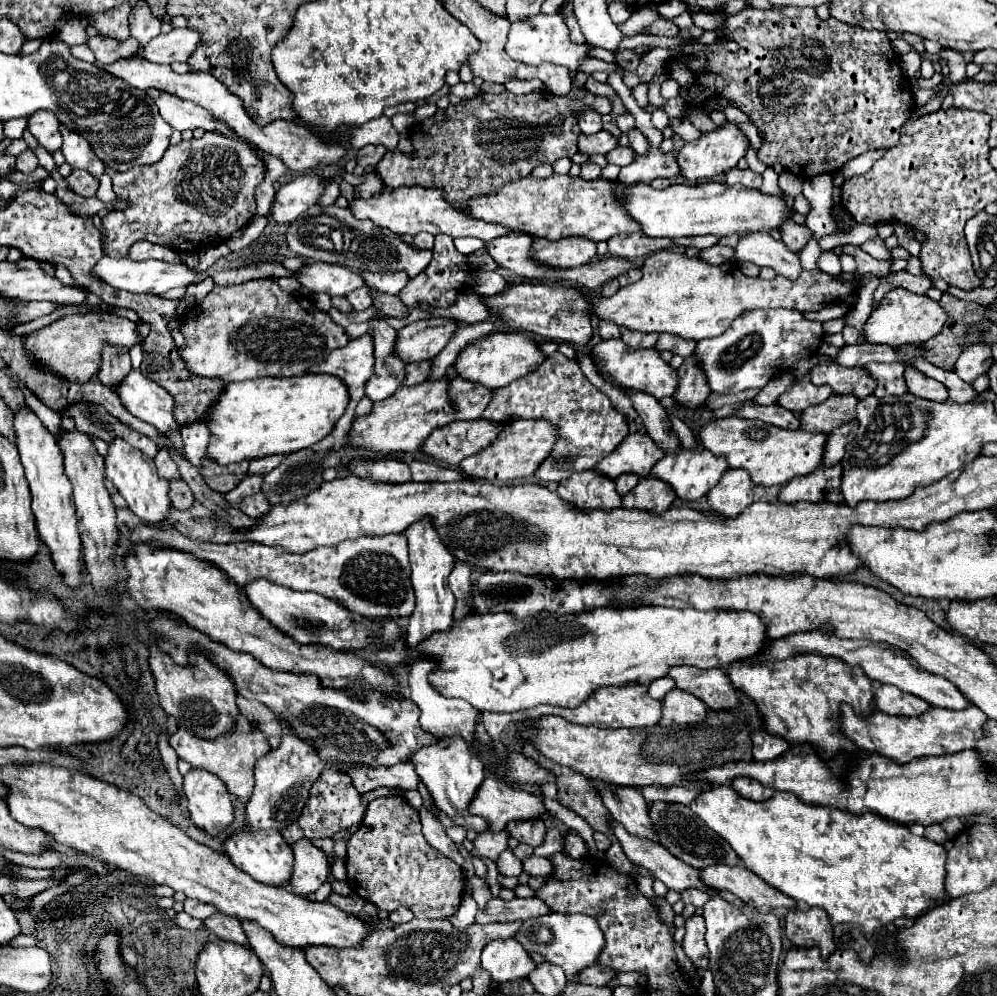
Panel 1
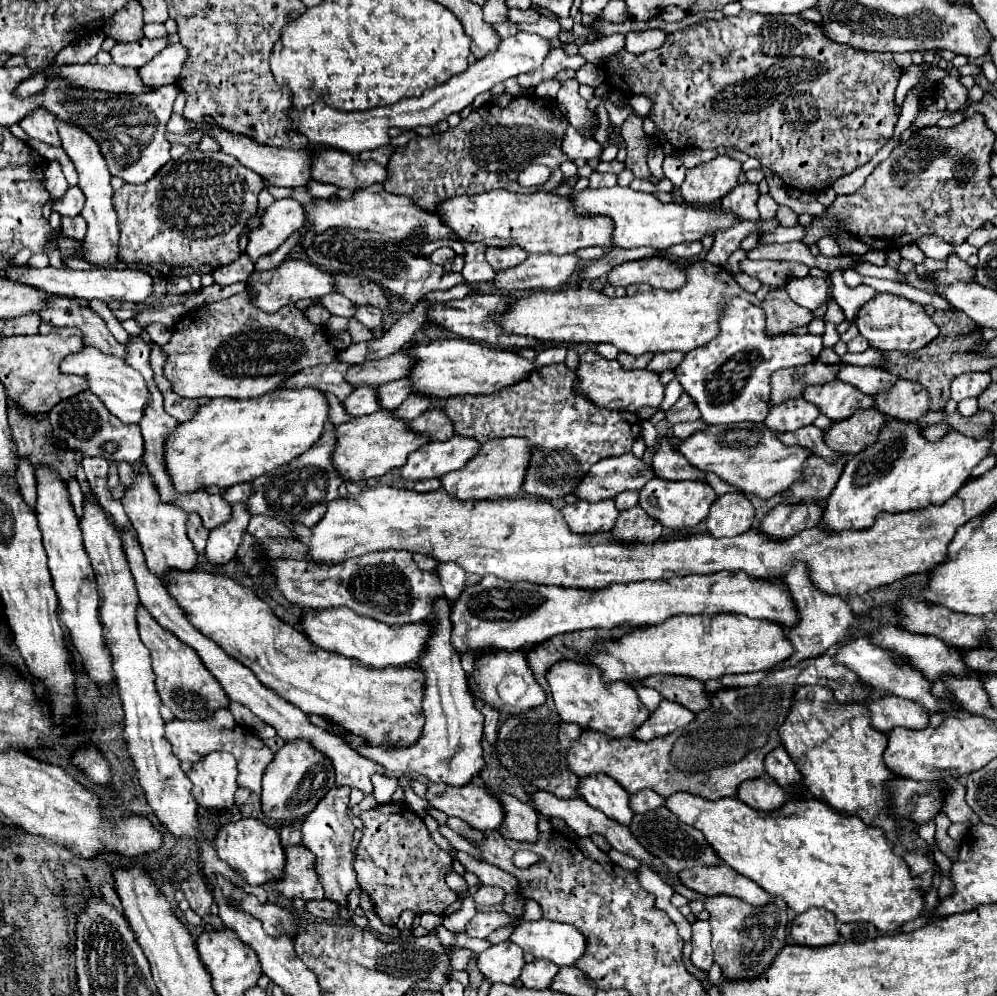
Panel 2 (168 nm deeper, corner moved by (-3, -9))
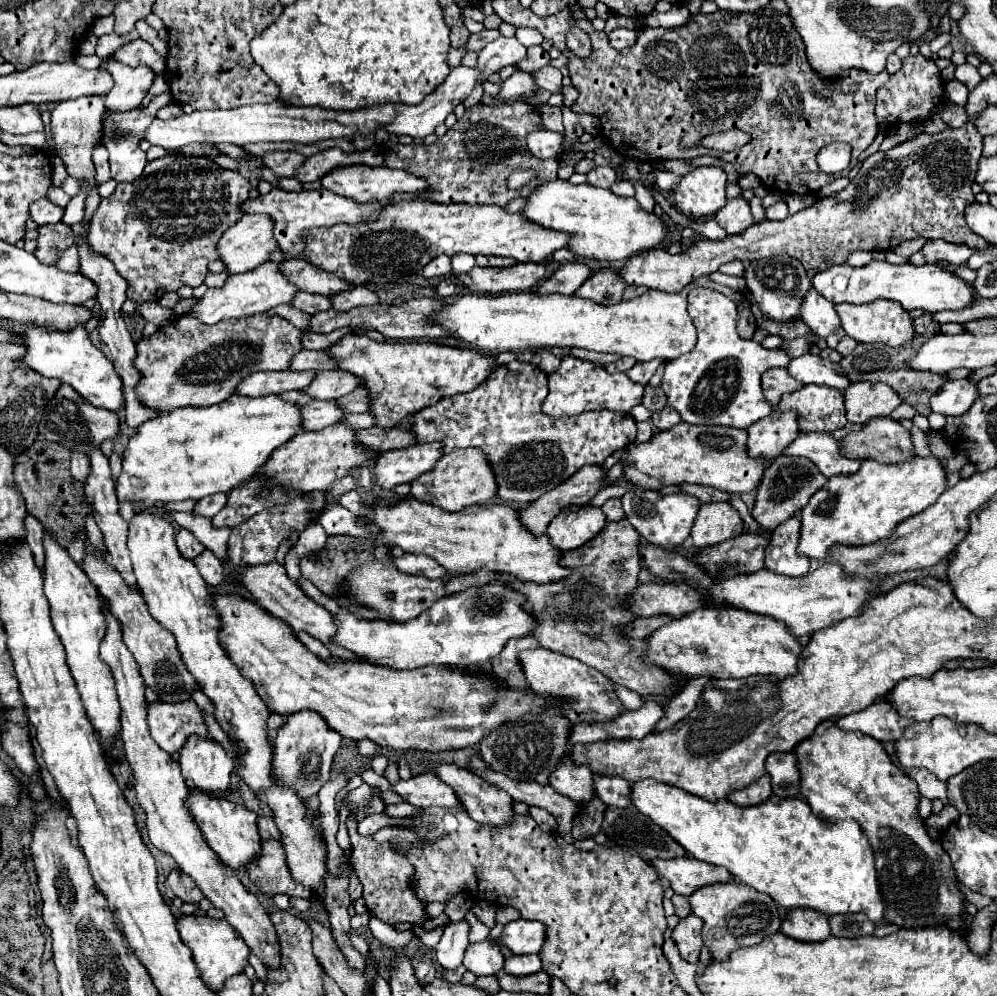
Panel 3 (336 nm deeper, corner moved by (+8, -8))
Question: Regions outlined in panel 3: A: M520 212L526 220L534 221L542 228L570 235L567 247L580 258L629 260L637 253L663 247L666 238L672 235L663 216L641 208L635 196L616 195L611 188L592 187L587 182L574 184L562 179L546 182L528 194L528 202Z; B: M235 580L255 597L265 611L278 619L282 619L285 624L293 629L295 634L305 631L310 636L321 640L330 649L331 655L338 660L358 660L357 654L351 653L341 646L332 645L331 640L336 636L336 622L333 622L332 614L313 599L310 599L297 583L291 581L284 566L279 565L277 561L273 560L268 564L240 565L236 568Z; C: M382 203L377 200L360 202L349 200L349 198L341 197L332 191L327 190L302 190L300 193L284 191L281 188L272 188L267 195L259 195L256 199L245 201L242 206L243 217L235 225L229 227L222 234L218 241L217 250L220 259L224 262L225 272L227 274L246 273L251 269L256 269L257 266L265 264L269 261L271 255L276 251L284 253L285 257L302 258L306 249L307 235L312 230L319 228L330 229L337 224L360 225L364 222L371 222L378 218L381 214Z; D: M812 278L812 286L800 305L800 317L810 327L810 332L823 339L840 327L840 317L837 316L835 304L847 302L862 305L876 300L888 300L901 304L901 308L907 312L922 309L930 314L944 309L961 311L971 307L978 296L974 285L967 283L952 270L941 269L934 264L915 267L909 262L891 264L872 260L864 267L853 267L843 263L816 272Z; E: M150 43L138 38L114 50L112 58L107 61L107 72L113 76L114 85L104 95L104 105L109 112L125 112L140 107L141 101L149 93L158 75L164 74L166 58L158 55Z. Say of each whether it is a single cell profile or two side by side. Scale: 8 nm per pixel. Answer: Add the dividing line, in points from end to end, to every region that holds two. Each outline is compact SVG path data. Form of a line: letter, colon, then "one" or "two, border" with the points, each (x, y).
A: one
B: one
C: two, border (244, 214), (252, 212), (267, 214), (273, 221), (273, 236), (280, 250)
D: two, border (812, 285), (822, 296), (834, 304)
E: two, border (111, 58), (134, 67), (144, 64), (158, 74)

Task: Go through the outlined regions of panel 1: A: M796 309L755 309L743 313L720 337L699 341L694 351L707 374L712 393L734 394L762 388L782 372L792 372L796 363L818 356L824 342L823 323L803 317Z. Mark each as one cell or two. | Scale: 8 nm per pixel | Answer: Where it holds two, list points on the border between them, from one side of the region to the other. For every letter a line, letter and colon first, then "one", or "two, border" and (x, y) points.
A: one

